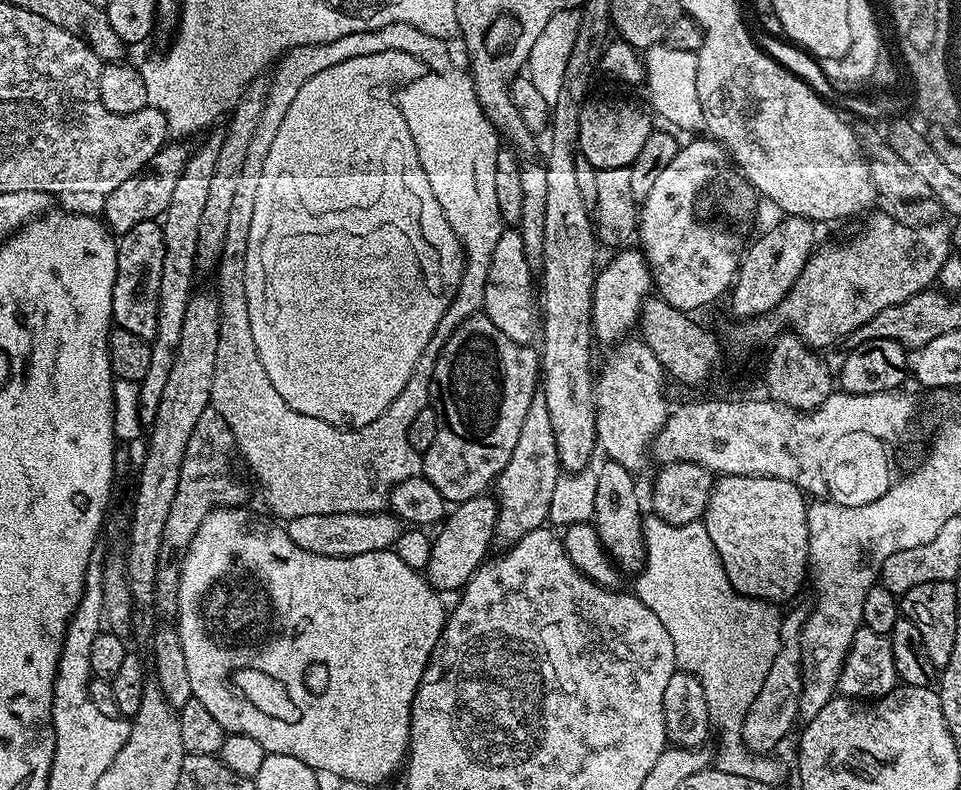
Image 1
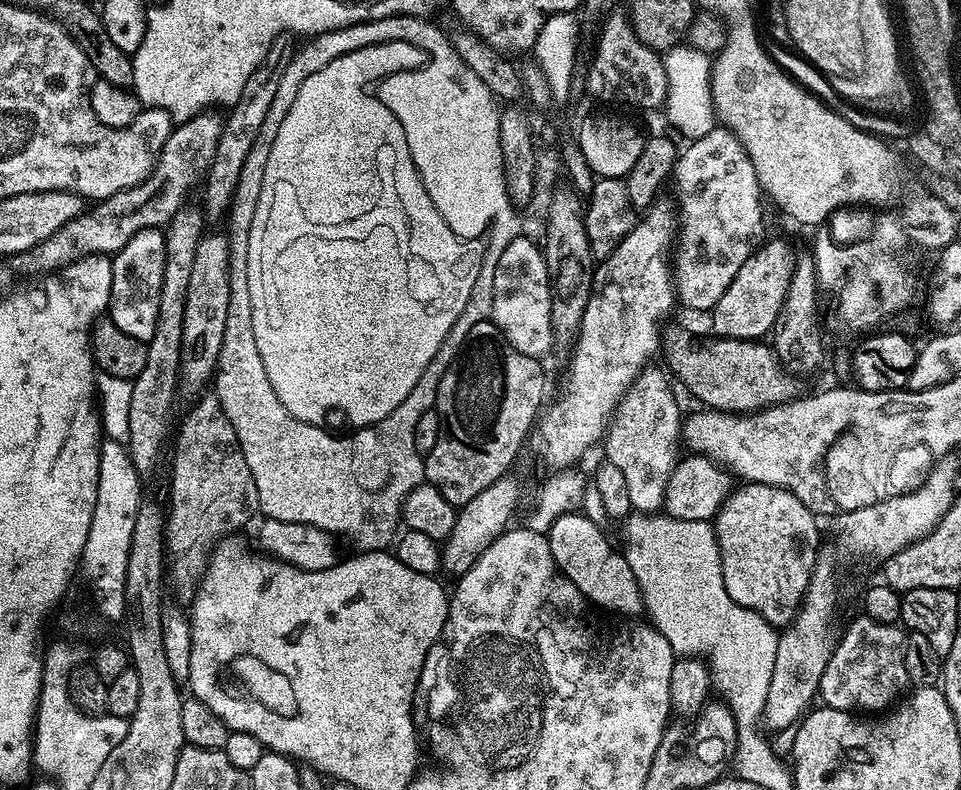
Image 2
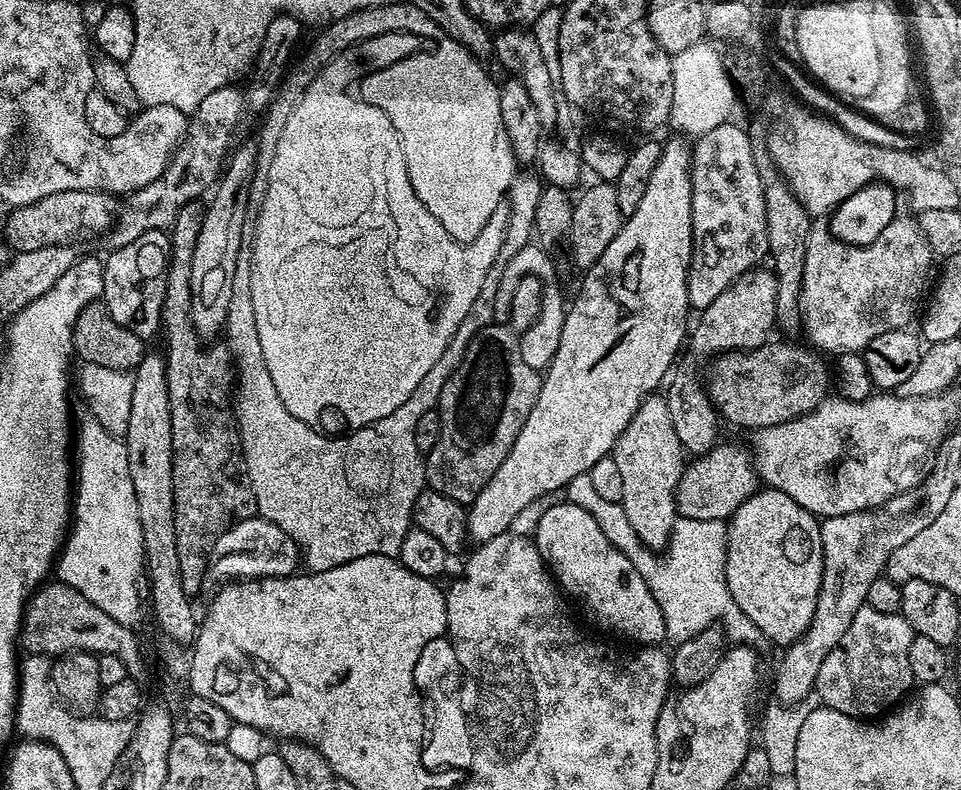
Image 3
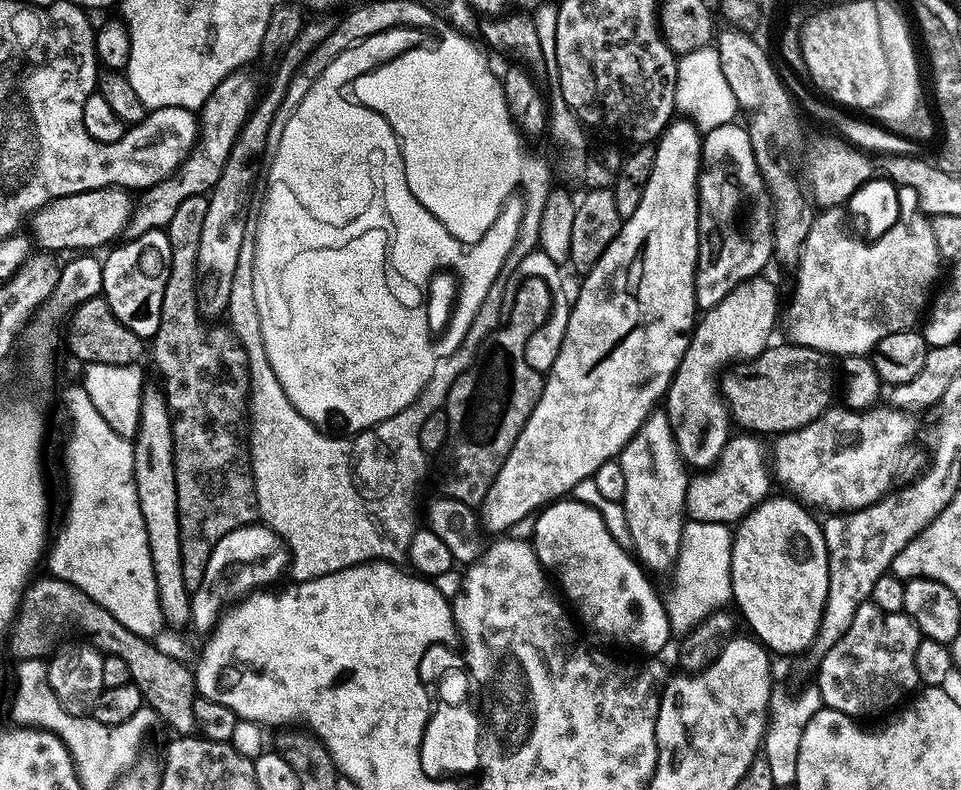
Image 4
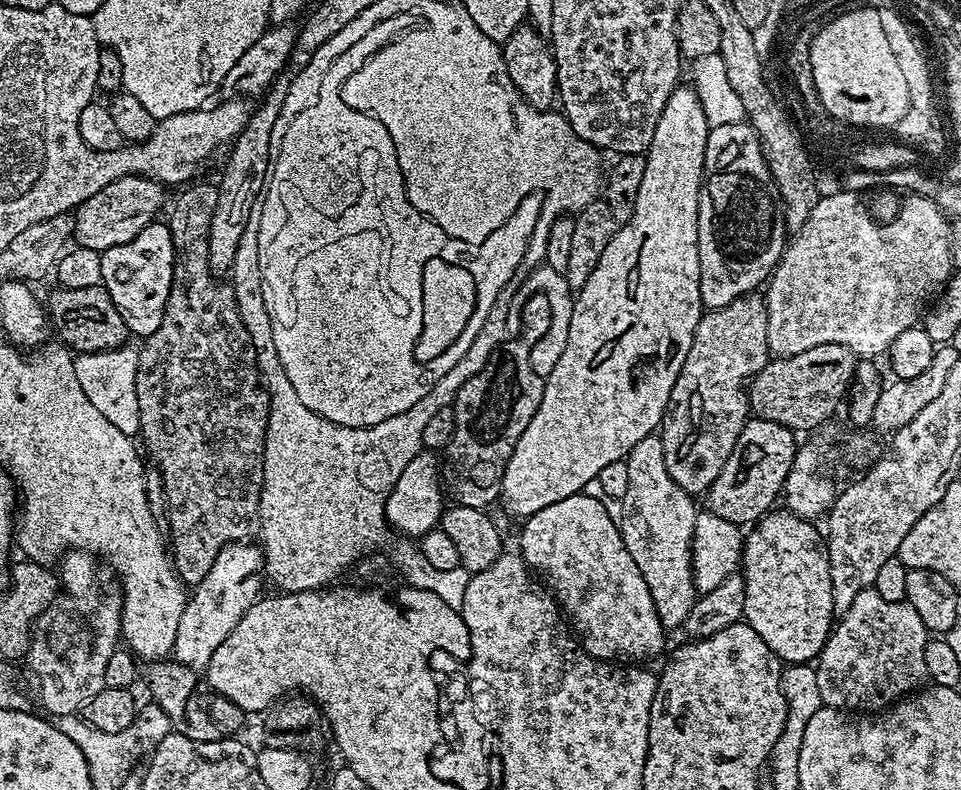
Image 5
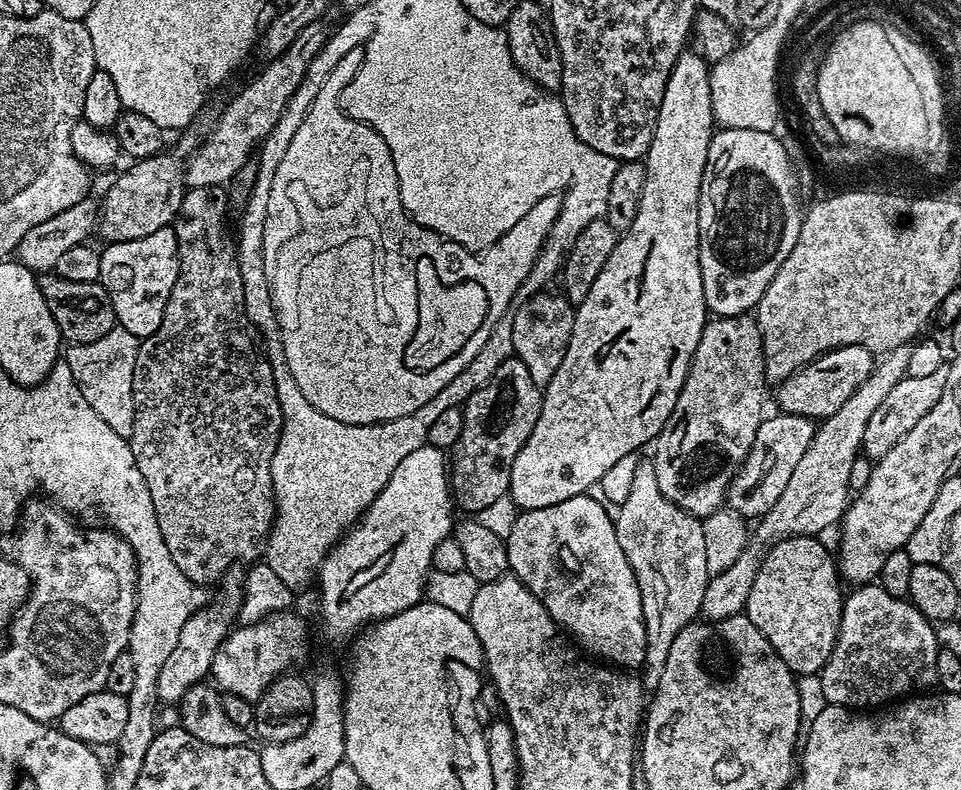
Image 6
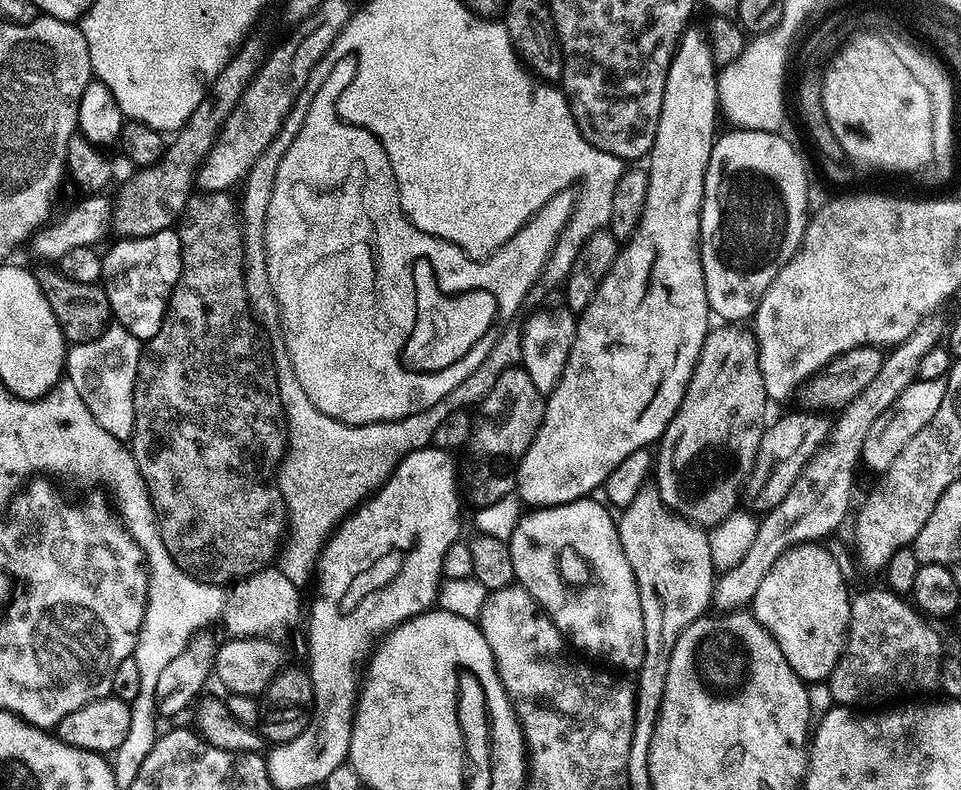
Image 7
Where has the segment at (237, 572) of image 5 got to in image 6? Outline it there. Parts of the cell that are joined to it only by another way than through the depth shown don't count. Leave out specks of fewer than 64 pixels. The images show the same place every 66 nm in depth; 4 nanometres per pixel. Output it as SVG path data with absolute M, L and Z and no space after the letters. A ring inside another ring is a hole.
M228 574L223 577L222 585L224 584L224 593L222 593L221 596L213 602L213 604L211 601L211 603L209 603L203 610L197 610L197 612L195 612L193 616L188 619L188 621L186 622L186 626L182 626L182 634L178 634L178 646L174 646L174 651L170 653L170 658L166 658L166 662L162 662L162 670L158 670L158 682L156 683L156 698L161 705L175 705L180 699L182 699L182 697L184 697L185 694L187 694L187 692L189 692L189 690L191 690L191 688L193 688L194 685L201 683L201 681L203 681L205 677L207 677L209 673L211 673L212 663L214 662L214 654L222 646L222 642L226 639L226 637L228 637L228 633L230 631L230 625L228 625L228 623L231 622L232 616L234 620L234 613L237 611L237 609L239 609L242 603L241 577L238 578L232 575L233 574Z

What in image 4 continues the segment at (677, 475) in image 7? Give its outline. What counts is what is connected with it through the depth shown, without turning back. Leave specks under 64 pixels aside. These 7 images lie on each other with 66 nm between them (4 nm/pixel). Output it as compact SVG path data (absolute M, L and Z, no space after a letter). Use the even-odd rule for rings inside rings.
M763 275L754 276L752 279L734 286L734 290L730 290L730 294L726 294L726 298L722 298L722 302L718 302L718 306L707 309L697 319L696 327L692 329L688 338L686 354L682 354L682 362L678 362L678 370L668 387L666 397L668 421L672 427L676 449L680 451L680 459L689 469L707 470L711 468L722 454L728 441L730 413L722 395L722 373L729 366L743 364L766 351L773 339L773 337L771 338L772 331L778 328L778 315L782 310L782 296L780 300L775 286L764 279Z

